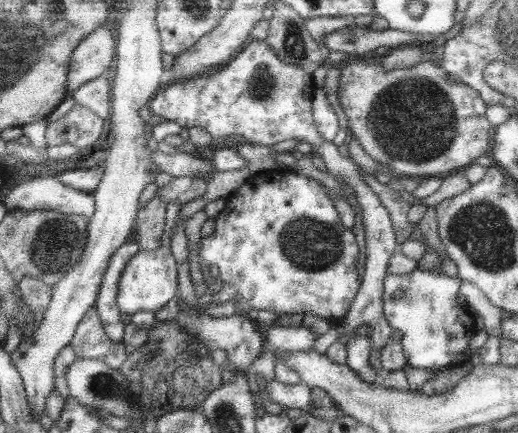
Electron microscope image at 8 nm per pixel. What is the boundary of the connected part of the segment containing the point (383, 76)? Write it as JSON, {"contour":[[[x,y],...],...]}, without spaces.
{"contour":[[[428,57],[405,70],[383,70],[379,60],[373,58],[346,59],[345,66],[339,73],[338,90],[336,94],[339,100],[339,106],[341,106],[341,110],[347,118],[346,132],[348,137],[353,138],[353,140],[361,146],[361,150],[364,150],[363,152],[365,152],[365,154],[371,157],[373,161],[379,163],[381,169],[391,174],[397,174],[397,176],[401,178],[445,178],[473,164],[477,158],[487,154],[487,149],[489,148],[489,134],[492,132],[492,126],[487,122],[485,117],[487,106],[480,100],[479,95],[469,89],[469,86],[461,84],[456,79],[454,83],[449,83],[449,81],[445,79],[446,75],[438,63],[432,62]]]}

